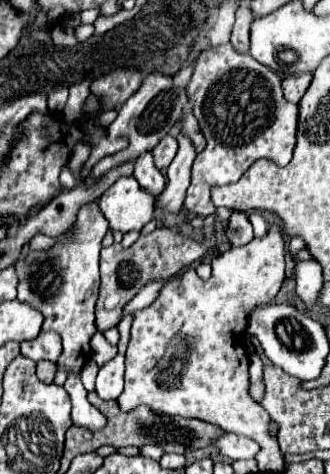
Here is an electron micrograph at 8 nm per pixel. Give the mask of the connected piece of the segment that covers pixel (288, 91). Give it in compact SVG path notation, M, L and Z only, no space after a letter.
M296 74L296 76L288 76L282 80L282 90L284 90L284 96L288 102L298 102L304 92L308 90L312 82L312 74Z

